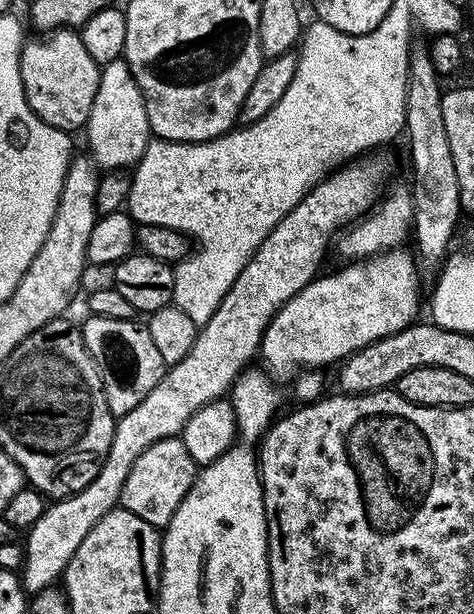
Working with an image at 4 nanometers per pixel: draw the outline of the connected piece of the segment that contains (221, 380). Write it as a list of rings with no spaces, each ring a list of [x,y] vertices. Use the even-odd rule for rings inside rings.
[[[381,154],[354,159],[326,175],[273,227],[247,266],[243,266],[223,302],[219,302],[219,310],[211,314],[207,323],[200,325],[195,346],[187,350],[187,358],[172,365],[159,386],[155,386],[155,390],[151,390],[151,394],[135,406],[135,410],[127,410],[127,414],[114,423],[113,441],[101,461],[99,474],[95,474],[95,478],[86,488],[79,490],[79,494],[50,503],[43,518],[28,529],[26,536],[29,537],[23,540],[23,583],[26,593],[36,594],[45,588],[52,588],[64,577],[65,567],[75,550],[79,550],[79,542],[91,534],[91,526],[95,526],[103,514],[118,507],[123,482],[127,480],[135,458],[139,458],[147,446],[180,434],[187,418],[191,418],[195,410],[209,401],[222,399],[232,389],[234,381],[250,365],[248,363],[253,356],[258,355],[261,339],[273,321],[273,315],[318,275],[317,267],[325,251],[328,248],[330,251],[334,237],[372,212],[382,199],[389,164],[377,155]]]

